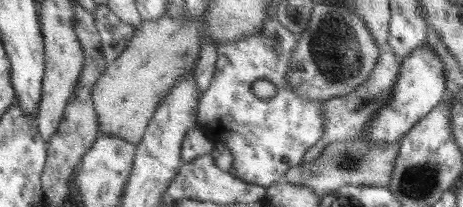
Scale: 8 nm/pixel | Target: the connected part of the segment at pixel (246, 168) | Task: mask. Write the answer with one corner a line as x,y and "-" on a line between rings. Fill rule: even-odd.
269,19
255,35
217,46
216,63
209,88
200,96
196,117
198,128
212,142
225,143
233,156
229,172
236,174
239,180
250,183
251,186
267,188
279,179
283,179
290,168
302,165
304,154
321,140
325,131
324,119
321,116
323,101
303,100
304,98
293,91
288,83
291,51
295,49
298,38
299,36
291,34
277,19
-
257,80
273,82
276,86
275,96
266,100
255,97
251,87

